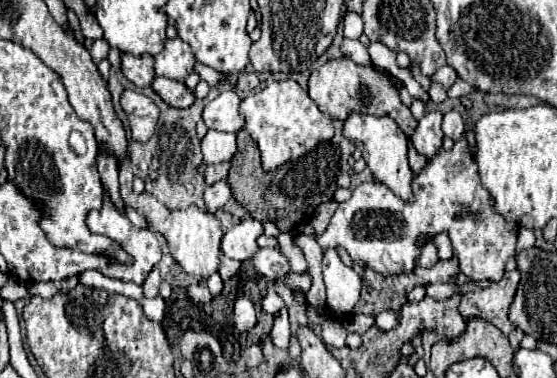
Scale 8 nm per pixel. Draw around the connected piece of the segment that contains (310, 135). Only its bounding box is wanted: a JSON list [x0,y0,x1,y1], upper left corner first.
[239,81,333,171]

